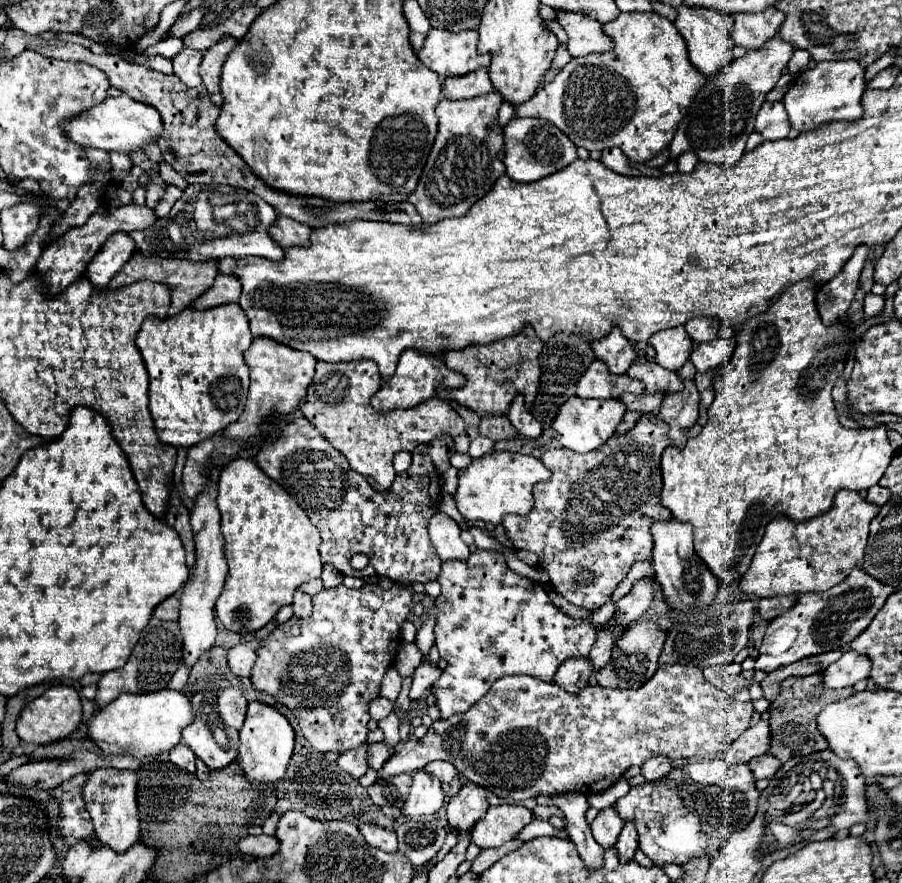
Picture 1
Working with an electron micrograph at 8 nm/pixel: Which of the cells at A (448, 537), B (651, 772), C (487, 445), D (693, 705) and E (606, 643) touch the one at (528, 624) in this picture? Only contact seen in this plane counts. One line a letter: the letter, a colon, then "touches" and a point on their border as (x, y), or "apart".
A: touches (457, 559)
B: apart
C: apart
D: touches (494, 685)
E: touches (594, 641)

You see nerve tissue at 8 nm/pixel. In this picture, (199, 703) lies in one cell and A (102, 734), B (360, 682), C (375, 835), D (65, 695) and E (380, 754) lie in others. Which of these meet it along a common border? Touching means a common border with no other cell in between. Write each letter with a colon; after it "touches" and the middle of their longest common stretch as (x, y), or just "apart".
A: touches (191, 721)
B: apart
C: apart
D: apart
E: apart

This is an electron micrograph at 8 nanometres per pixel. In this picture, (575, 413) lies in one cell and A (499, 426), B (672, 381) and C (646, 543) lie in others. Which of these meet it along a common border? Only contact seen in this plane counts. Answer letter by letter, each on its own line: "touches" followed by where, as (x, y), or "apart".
A: apart
B: apart
C: touches (587, 451)

